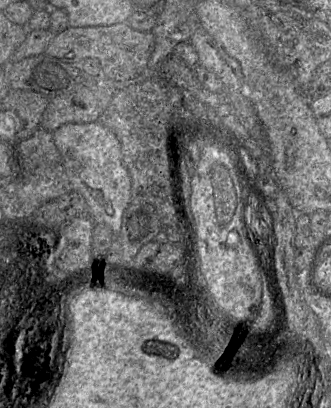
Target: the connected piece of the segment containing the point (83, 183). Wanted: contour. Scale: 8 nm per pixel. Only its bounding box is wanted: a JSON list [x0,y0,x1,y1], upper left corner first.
[52,122,132,237]

